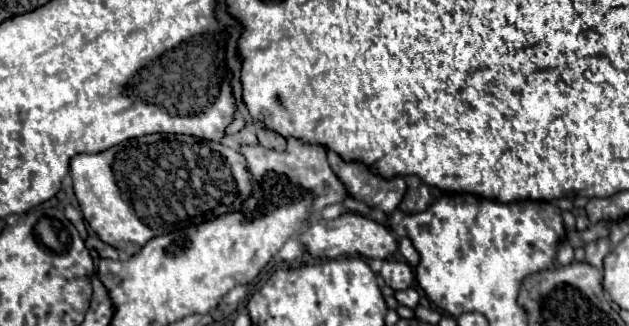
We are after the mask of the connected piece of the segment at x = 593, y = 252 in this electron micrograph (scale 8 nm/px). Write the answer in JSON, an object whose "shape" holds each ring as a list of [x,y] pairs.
{"shape":[[[602,238],[602,240],[596,240],[596,242],[590,242],[586,244],[586,264],[590,266],[598,266],[602,268],[602,262],[606,258],[606,254],[610,252],[610,240],[608,238]]]}

